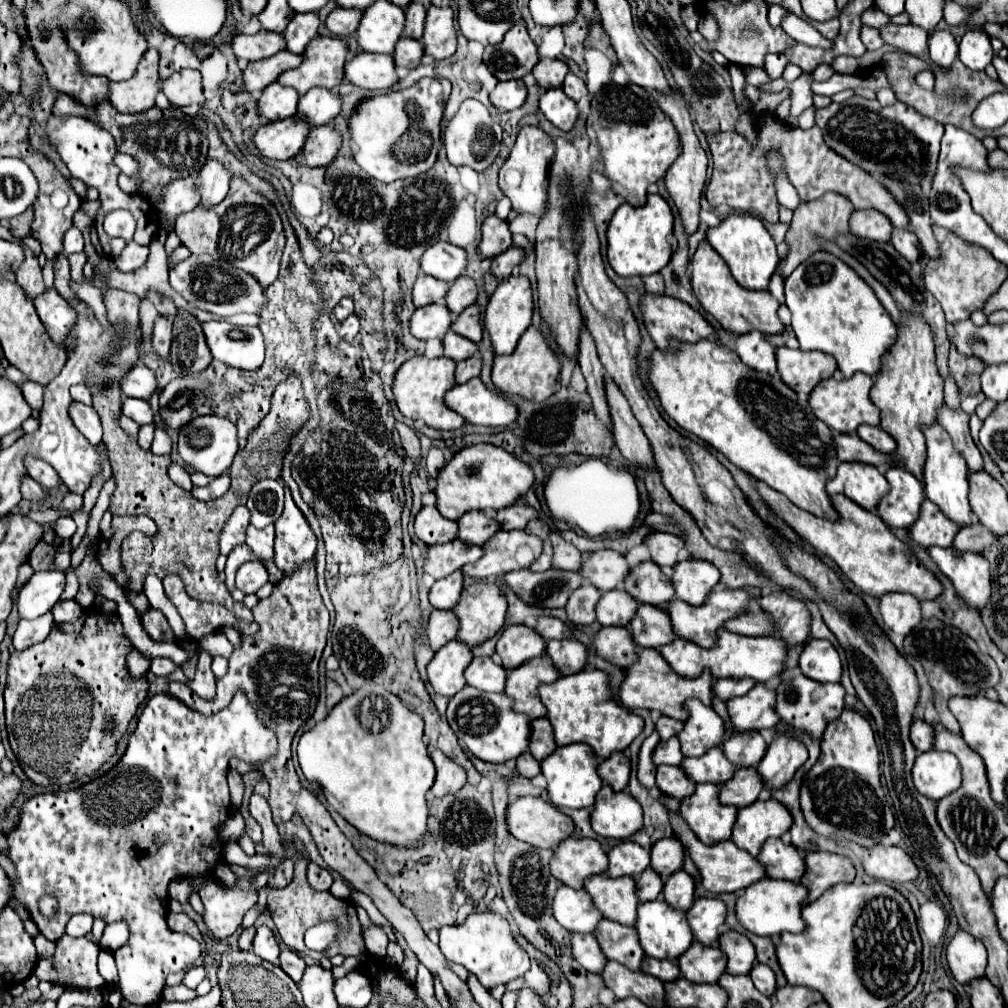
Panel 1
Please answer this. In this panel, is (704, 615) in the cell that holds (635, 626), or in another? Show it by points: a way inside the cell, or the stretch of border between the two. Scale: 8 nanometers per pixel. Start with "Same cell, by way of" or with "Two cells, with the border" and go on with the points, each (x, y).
Two cells, with the border (664, 607), (665, 612), (668, 612), (670, 614), (672, 625), (674, 631), (678, 634), (678, 638)

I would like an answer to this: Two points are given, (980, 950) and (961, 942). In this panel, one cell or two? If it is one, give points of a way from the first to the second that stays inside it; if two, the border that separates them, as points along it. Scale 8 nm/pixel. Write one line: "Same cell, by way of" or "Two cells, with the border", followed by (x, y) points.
Same cell, by way of (971, 950)

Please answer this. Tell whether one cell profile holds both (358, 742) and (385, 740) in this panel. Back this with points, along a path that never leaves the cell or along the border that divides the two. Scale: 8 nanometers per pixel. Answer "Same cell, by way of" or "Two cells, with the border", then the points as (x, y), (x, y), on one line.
Same cell, by way of (371, 749)

